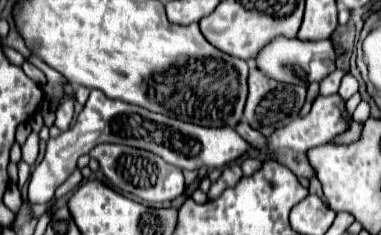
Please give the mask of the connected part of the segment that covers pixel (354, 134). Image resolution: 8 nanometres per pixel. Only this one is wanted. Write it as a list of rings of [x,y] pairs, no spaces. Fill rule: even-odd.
[[[353,121],[352,127],[348,131],[346,131],[343,135],[339,135],[339,137],[335,137],[332,143],[338,143],[338,144],[352,143],[353,141],[356,141],[360,137],[362,129],[363,129],[363,123],[357,123]]]

